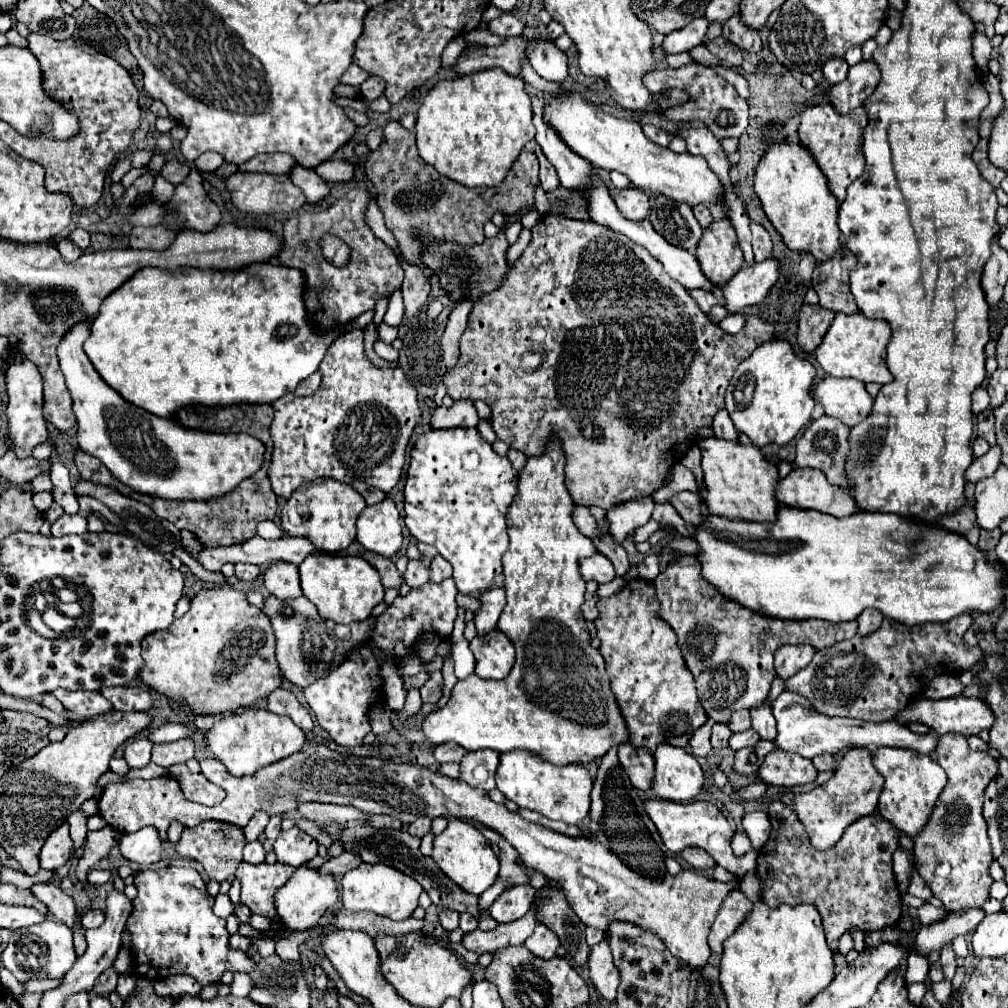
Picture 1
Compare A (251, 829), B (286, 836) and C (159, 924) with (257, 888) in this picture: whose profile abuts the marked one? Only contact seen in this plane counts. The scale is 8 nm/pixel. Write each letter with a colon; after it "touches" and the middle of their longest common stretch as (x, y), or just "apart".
A: apart
B: touches (286, 863)
C: apart

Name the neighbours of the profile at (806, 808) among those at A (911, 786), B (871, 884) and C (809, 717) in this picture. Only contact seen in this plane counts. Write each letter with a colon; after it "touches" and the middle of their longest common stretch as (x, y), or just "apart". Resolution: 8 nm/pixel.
A: touches (881, 775)
B: touches (836, 841)
C: touches (861, 746)

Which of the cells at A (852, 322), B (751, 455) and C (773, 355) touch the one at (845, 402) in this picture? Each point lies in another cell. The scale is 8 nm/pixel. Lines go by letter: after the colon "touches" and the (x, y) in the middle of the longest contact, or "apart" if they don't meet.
A: touches (847, 377)
B: apart
C: touches (813, 394)

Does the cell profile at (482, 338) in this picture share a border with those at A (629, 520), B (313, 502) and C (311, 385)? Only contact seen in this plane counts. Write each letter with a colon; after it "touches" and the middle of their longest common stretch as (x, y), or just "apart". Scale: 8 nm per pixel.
A: touches (629, 500)
B: apart
C: apart

